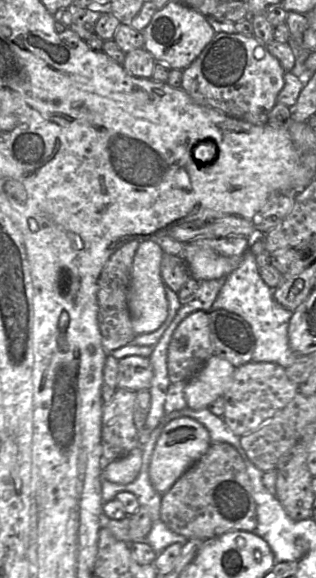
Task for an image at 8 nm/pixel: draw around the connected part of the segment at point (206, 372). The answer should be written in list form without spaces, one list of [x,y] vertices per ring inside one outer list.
[[[212,355],[198,373],[184,387],[186,405],[192,410],[202,410],[222,397],[229,386],[235,367],[228,361]]]

